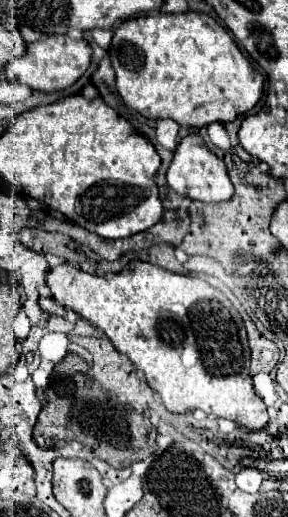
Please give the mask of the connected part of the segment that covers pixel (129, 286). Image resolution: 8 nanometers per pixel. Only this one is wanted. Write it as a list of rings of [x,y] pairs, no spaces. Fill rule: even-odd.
[[[130,261],[114,279],[104,279],[82,269],[62,263],[48,271],[46,285],[58,305],[76,311],[86,321],[102,329],[114,347],[126,355],[146,377],[148,385],[160,393],[162,403],[172,413],[186,413],[202,409],[216,417],[230,419],[242,427],[264,429],[268,423],[268,411],[264,401],[256,395],[250,377],[250,347],[246,339],[244,321],[222,291],[214,289],[202,279],[178,275],[146,261]]]

